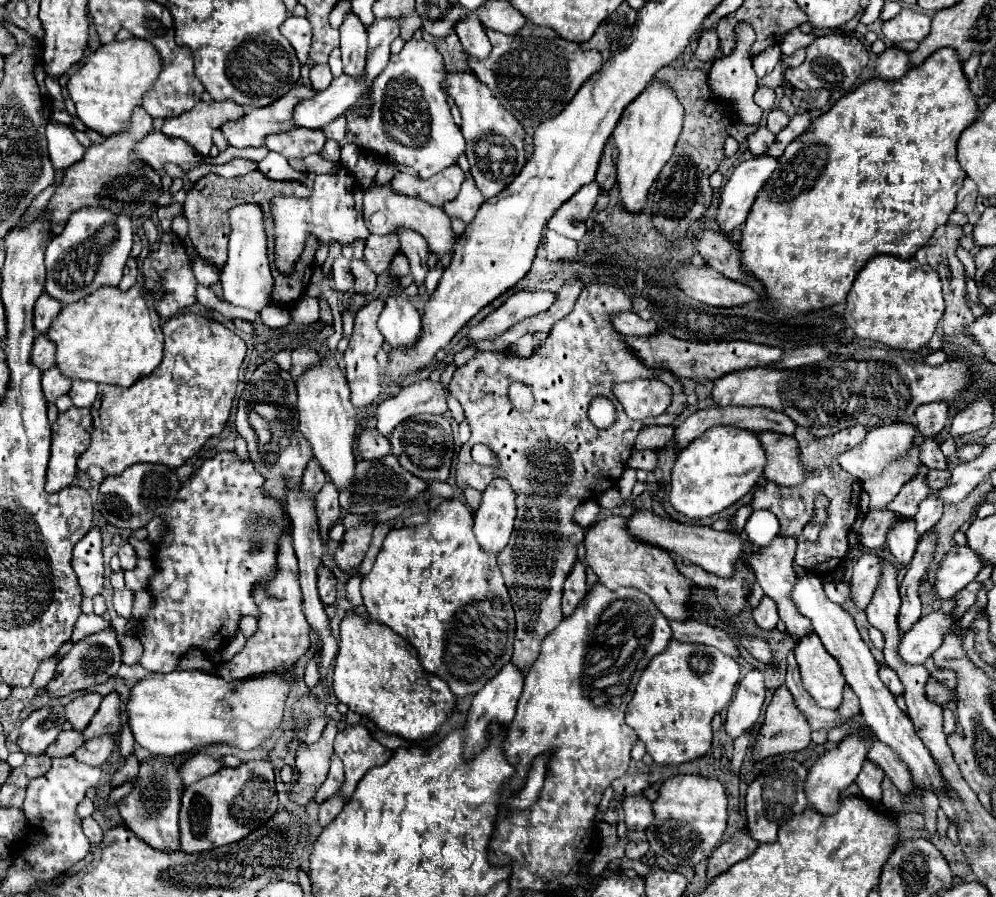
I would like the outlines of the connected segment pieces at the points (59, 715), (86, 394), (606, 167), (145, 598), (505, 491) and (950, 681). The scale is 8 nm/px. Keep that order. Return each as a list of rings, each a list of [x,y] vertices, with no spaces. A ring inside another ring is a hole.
[[[44,707],[34,711],[22,725],[18,747],[24,755],[42,755],[50,743],[56,741],[64,725],[64,707]]]
[[[74,381],[68,395],[76,407],[88,409],[96,399],[96,385],[92,381]]]
[[[610,139],[604,147],[604,153],[602,153],[602,159],[600,159],[600,165],[598,165],[598,173],[596,173],[596,179],[594,179],[600,185],[602,191],[610,191],[616,185],[616,169],[614,169],[612,149],[614,149],[614,143]]]
[[[146,589],[142,591],[134,591],[134,607],[132,607],[132,617],[134,619],[140,619],[140,615],[148,613],[150,611],[150,605],[152,605],[152,597]]]
[[[494,479],[482,493],[480,507],[474,515],[474,535],[478,543],[490,551],[500,553],[512,533],[516,517],[516,495],[506,479]]]
[[[932,669],[932,677],[940,683],[944,683],[948,689],[954,689],[954,685],[956,685],[954,673],[948,673],[948,671],[942,671],[942,669]]]

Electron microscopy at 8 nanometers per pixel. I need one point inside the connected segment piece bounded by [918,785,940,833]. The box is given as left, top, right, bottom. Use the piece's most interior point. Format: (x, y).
(931, 805)

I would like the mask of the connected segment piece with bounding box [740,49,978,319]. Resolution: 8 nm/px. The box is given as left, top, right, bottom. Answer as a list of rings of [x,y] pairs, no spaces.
[[[940,49],[938,53],[932,53],[922,65],[912,67],[902,79],[898,79],[894,83],[890,81],[890,85],[886,85],[886,81],[876,81],[876,79],[862,83],[856,91],[840,97],[830,111],[816,117],[810,123],[810,127],[798,139],[794,139],[786,147],[786,151],[778,157],[778,163],[780,163],[778,169],[774,169],[770,179],[758,191],[754,205],[748,213],[748,219],[742,227],[740,265],[748,275],[758,279],[764,287],[762,295],[766,301],[762,301],[760,309],[764,309],[766,313],[772,313],[776,319],[790,319],[790,317],[796,317],[796,313],[804,315],[804,313],[826,309],[830,305],[846,303],[846,295],[848,295],[856,275],[872,257],[896,255],[900,259],[912,259],[914,253],[930,241],[934,231],[940,225],[946,225],[948,215],[956,207],[956,193],[962,187],[962,181],[966,177],[966,173],[962,171],[962,167],[956,159],[956,141],[958,141],[960,133],[976,117],[978,117],[978,105],[974,101],[974,95],[970,93],[966,75],[962,73],[962,65],[960,65],[958,57],[954,57],[954,53],[950,53],[950,49]]]

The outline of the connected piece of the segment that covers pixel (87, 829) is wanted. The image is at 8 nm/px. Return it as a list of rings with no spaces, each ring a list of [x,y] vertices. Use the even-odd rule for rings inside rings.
[[[94,817],[82,819],[82,831],[84,831],[84,835],[88,837],[88,841],[90,841],[92,845],[96,845],[96,843],[102,839],[102,829],[100,829],[100,825],[94,821]]]

